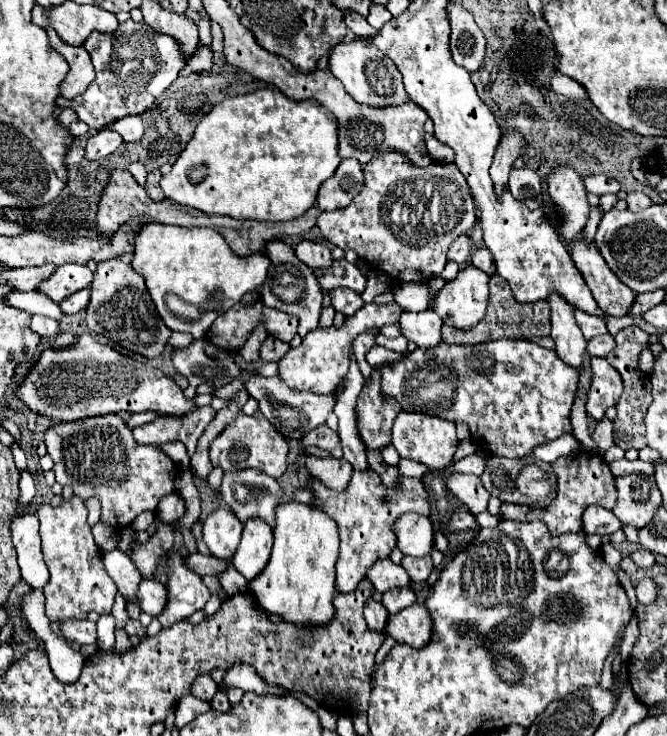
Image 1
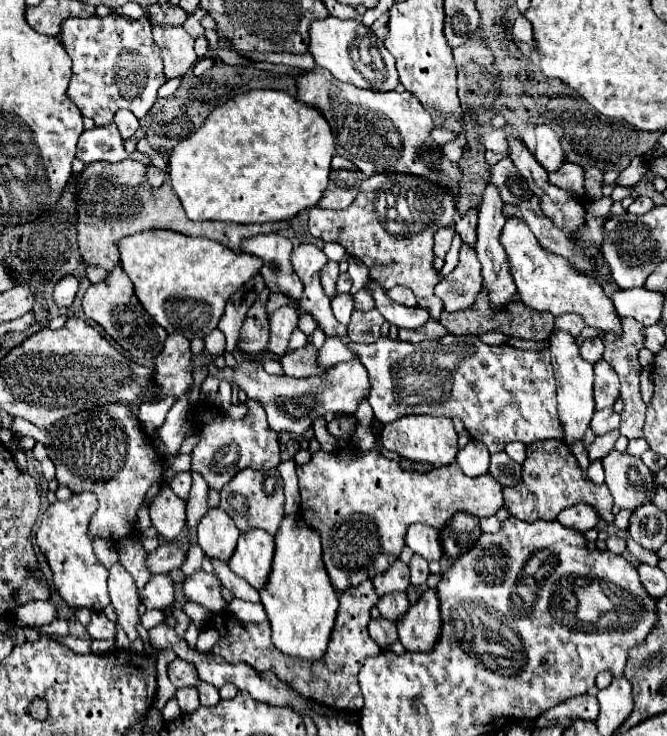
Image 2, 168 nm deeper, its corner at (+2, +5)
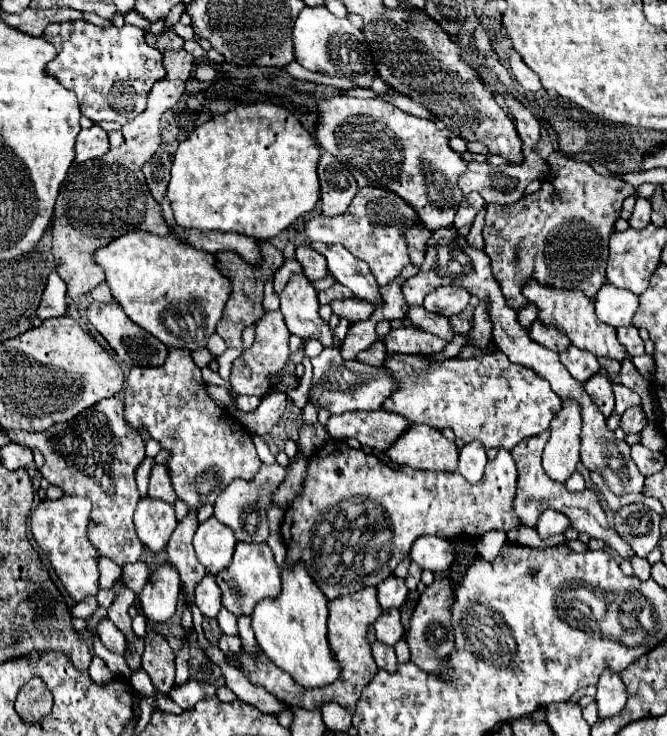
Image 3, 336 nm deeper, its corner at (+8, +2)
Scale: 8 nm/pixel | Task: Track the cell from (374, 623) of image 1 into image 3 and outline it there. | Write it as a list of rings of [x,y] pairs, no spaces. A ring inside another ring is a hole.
[[[375,640],[375,642],[371,644],[371,654],[373,654],[373,658],[375,658],[375,662],[377,662],[377,666],[379,666],[381,670],[395,672],[395,668],[397,668],[397,658],[395,658],[393,646],[387,646],[387,644],[381,644],[379,640]]]

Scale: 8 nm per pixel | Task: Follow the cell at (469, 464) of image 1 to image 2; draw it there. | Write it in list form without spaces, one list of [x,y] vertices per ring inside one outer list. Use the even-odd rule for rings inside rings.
[[[471,439],[467,443],[467,447],[463,447],[457,453],[457,465],[463,469],[463,473],[467,477],[479,477],[479,475],[487,473],[487,469],[489,469],[487,447],[483,443]]]

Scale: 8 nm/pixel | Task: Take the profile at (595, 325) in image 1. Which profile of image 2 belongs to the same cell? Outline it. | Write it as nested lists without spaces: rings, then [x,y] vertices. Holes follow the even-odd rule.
[[[567,313],[567,315],[561,315],[555,319],[555,327],[553,327],[553,333],[557,331],[567,331],[567,333],[573,333],[573,337],[577,337],[581,333],[581,329],[585,327],[583,319],[575,313]]]

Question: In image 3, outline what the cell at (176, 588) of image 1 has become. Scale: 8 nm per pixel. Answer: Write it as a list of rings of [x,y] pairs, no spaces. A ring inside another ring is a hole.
[[[207,574],[197,586],[195,586],[195,598],[197,606],[203,616],[215,618],[221,610],[221,588],[215,582],[213,574]]]

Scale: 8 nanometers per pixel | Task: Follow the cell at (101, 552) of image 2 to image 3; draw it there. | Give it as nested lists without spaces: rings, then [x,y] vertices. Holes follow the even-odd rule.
[[[103,556],[99,558],[99,572],[101,572],[101,578],[99,578],[101,588],[113,586],[113,582],[121,576],[121,568],[115,562],[111,562],[109,558],[103,558]]]

